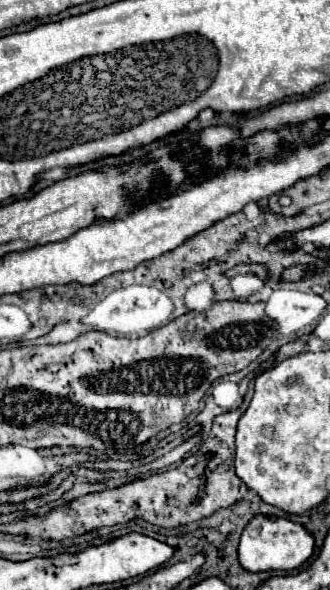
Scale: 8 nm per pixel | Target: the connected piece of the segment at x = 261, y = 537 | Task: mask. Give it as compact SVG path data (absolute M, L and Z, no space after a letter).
M264 514L254 516L242 532L238 560L248 572L264 570L294 570L314 554L314 536L288 518L270 518Z

